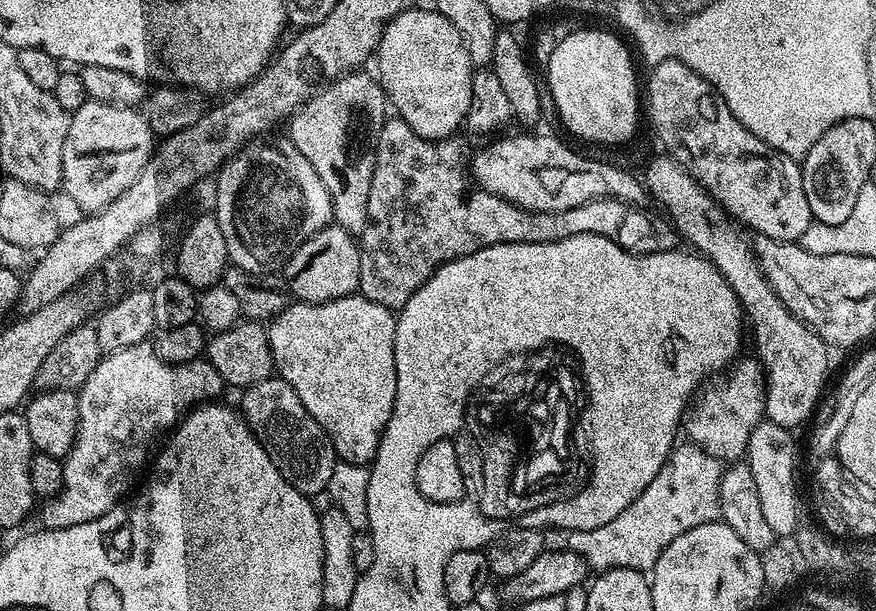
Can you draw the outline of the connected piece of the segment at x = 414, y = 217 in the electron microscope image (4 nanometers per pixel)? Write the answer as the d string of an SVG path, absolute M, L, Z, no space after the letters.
M388 118L382 126L376 147L374 178L370 182L368 199L368 225L358 240L358 292L370 302L378 302L378 306L402 309L416 291L440 271L442 265L451 264L463 256L475 256L483 248L495 244L549 244L575 236L604 236L607 240L613 240L617 248L623 248L625 253L633 256L671 253L678 241L676 229L667 219L659 220L644 210L640 206L624 204L621 200L602 198L565 212L528 212L501 196L492 196L485 188L474 186L466 171L466 152L464 156L464 148L456 138L427 140L414 134L414 130L410 130L404 120Z

